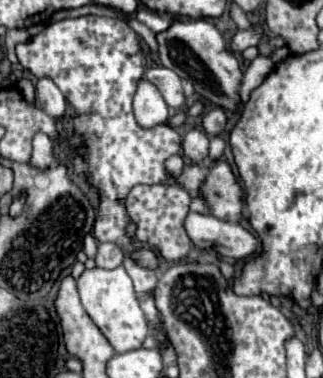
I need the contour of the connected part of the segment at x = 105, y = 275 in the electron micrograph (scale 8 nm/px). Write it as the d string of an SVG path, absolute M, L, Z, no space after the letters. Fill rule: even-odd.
M125 267L117 269L85 269L81 277L77 279L77 289L81 295L81 303L93 323L101 329L101 333L107 337L107 341L113 345L117 353L125 353L131 349L139 349L149 333L149 325L145 319L145 313L141 311L141 305L137 301L137 293L133 289L131 277L127 275Z

